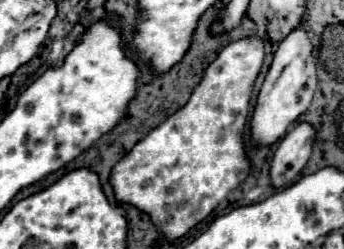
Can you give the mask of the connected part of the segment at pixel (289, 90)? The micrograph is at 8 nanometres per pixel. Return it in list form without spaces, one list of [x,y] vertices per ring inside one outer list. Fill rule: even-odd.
[[[305,18],[303,24],[279,44],[279,50],[275,52],[271,68],[259,90],[257,104],[251,116],[251,144],[253,146],[261,148],[261,146],[275,144],[279,138],[285,136],[289,126],[309,108],[313,92],[317,88],[317,74],[315,74],[311,52],[313,52],[313,46],[307,38],[307,18]]]

